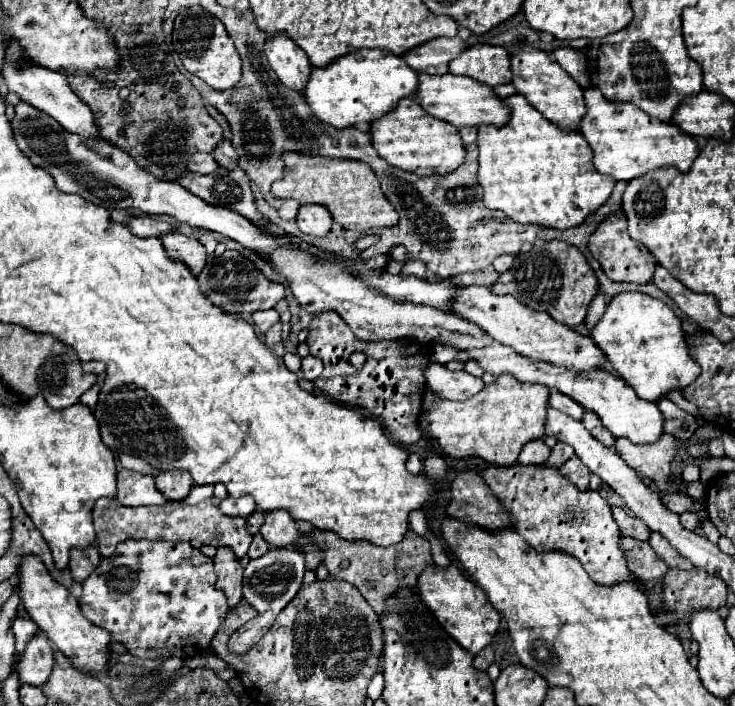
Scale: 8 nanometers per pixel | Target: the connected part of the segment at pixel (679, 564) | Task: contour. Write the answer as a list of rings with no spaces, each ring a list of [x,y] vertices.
[[[650,532],[648,544],[650,544],[652,550],[658,554],[658,558],[664,560],[670,568],[678,568],[678,570],[690,570],[690,568],[692,568],[692,564],[688,564],[688,560],[680,558],[678,552],[676,552],[676,550],[668,544],[668,540],[664,540],[660,534]]]

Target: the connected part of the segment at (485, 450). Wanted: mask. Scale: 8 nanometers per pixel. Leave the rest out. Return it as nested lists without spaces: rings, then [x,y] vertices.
[[[498,376],[492,386],[464,402],[442,400],[426,412],[426,432],[438,440],[440,448],[454,458],[478,456],[496,466],[512,466],[524,444],[544,438],[544,422],[548,412],[548,388],[530,386]]]

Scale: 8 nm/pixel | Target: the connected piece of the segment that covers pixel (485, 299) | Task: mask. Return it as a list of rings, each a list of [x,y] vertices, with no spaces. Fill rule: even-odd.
[[[464,286],[454,302],[454,312],[478,324],[484,332],[488,332],[488,336],[504,346],[510,346],[520,356],[528,356],[530,360],[540,360],[574,372],[604,370],[606,366],[604,352],[592,342],[590,336],[582,336],[566,324],[552,320],[546,312],[536,312],[528,306],[522,306],[514,296],[498,296],[484,286]]]

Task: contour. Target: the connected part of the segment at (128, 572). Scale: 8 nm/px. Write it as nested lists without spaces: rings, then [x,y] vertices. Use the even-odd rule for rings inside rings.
[[[124,540],[118,544],[116,552],[108,558],[102,558],[102,562],[98,564],[98,568],[84,580],[84,592],[80,596],[80,606],[82,606],[82,612],[84,616],[98,624],[100,628],[106,628],[112,636],[114,642],[120,642],[126,646],[126,650],[132,654],[132,656],[138,656],[138,658],[172,658],[172,656],[178,656],[182,660],[186,658],[192,658],[192,656],[200,656],[204,652],[210,650],[210,642],[214,638],[214,634],[220,630],[220,626],[224,624],[226,620],[226,612],[228,612],[228,600],[224,596],[222,590],[216,588],[216,572],[214,572],[214,564],[212,564],[212,558],[208,558],[200,548],[194,548],[190,546],[188,542],[150,542],[150,540]]]

